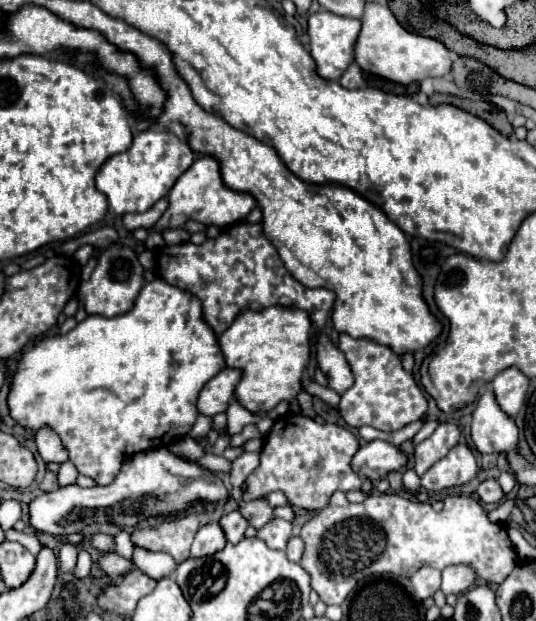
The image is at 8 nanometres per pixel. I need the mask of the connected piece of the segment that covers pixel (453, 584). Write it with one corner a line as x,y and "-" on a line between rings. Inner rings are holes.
448,566
442,570
442,592
444,594
462,594
476,582
476,574
468,566

